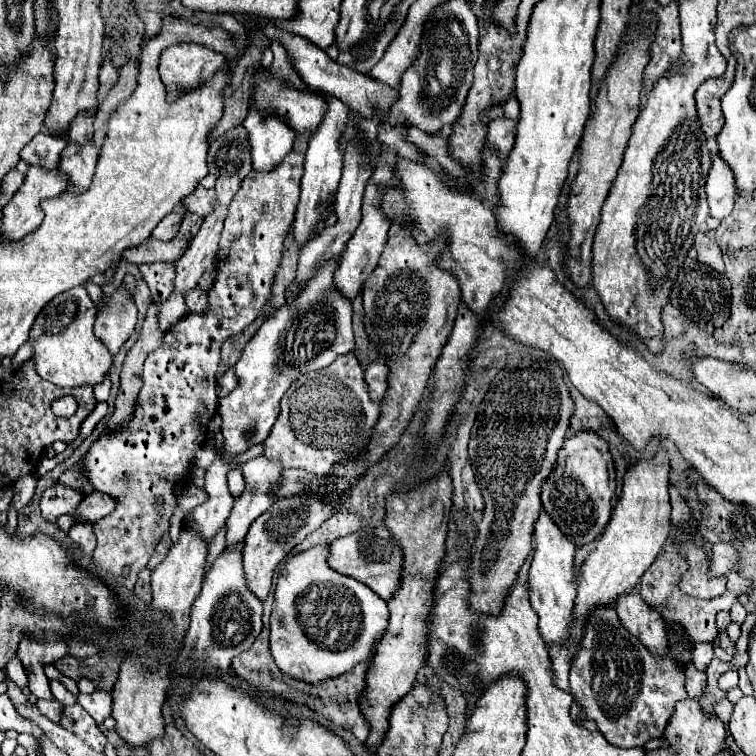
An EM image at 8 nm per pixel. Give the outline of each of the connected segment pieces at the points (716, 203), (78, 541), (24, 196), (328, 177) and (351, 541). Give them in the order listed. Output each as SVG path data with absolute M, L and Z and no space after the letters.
M713 155L711 173L707 177L707 201L711 207L711 217L725 219L733 211L733 203L737 199L737 189L733 183L733 173L727 169L727 163L723 163L721 157Z
M75 521L75 525L71 525L71 529L69 529L69 537L71 537L73 547L77 547L79 551L83 551L87 555L93 553L95 545L97 545L97 539L93 533L93 523L89 523L89 521Z
M31 165L23 185L19 187L19 193L13 195L13 199L7 203L3 209L3 225L1 225L1 235L7 239L17 239L21 235L27 235L39 227L43 221L43 211L41 211L41 201L43 199L55 199L67 189L67 181L61 175L59 169L45 169L39 165Z
M327 95L327 111L325 111L323 121L319 123L315 135L309 141L309 149L307 149L307 157L305 157L305 175L301 179L301 199L299 199L297 215L295 215L295 223L293 223L293 235L295 235L295 241L299 247L309 239L313 227L319 221L321 211L329 203L331 193L337 191L341 169L343 169L343 153L341 153L339 141L341 141L343 131L347 127L349 113L351 111L347 105L343 105L337 97Z
M385 527L361 529L361 531L355 531L351 535L345 535L341 539L335 539L331 543L329 565L347 577L359 579L369 589L373 589L381 599L389 601L401 583L403 549L401 549L399 541Z

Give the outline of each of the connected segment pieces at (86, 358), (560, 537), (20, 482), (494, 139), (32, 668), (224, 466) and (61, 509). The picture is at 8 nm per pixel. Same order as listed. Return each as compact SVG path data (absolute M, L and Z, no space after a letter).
M75 287L51 299L37 315L31 331L29 343L33 345L31 361L35 363L37 375L59 387L81 387L103 383L107 371L111 369L111 353L99 345L93 337L97 309L87 297L85 287Z
M541 511L535 523L533 539L533 561L527 577L529 601L533 611L539 615L539 633L547 645L559 645L569 637L571 609L575 601L575 557L577 547L563 535L549 513Z
M35 473L23 475L15 481L15 485L13 485L13 505L17 507L17 511L21 511L31 501L31 497L35 493L35 485L37 485Z
M505 117L493 119L489 123L487 141L489 141L489 147L497 153L497 157L501 157L501 161L505 161L507 155L509 155L509 151L513 149L513 143L515 143L515 125L517 125L517 121L505 119Z
M23 637L17 657L27 669L29 689L37 699L53 699L53 693L49 689L49 679L45 677L43 667L53 663L55 659L67 655L65 643L51 643L51 641L35 641L29 637Z
M217 453L215 461L205 473L205 487L203 491L207 493L207 501L203 501L195 511L187 517L189 523L195 525L195 529L209 541L219 527L227 521L231 507L233 507L233 497L227 489L227 473L231 471L231 463Z
M55 483L53 487L45 489L41 495L41 513L47 521L55 521L59 515L67 515L73 513L77 509L77 505L81 503L85 495L63 485L63 483Z

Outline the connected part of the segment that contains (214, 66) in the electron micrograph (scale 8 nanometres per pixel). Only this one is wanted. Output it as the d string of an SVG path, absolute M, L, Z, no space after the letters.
M179 43L163 51L159 73L167 85L169 101L175 101L181 91L197 87L201 81L221 69L225 59L207 47L195 43Z

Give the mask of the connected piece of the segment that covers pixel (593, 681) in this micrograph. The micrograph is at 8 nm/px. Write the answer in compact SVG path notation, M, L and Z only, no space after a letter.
M615 607L595 609L589 617L589 623L585 625L581 647L573 659L573 667L569 673L569 687L571 687L571 695L575 703L581 707L581 717L593 719L601 735L611 745L643 747L649 739L663 735L669 719L675 713L675 705L687 697L685 671L679 667L681 665L677 665L669 657L661 659L647 653L647 649L643 649L643 643L631 633L627 633L627 629L623 629L615 613Z

